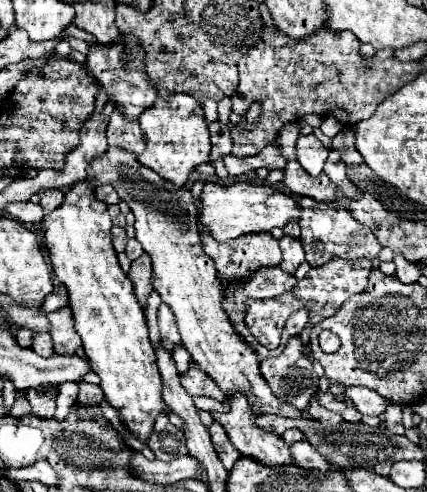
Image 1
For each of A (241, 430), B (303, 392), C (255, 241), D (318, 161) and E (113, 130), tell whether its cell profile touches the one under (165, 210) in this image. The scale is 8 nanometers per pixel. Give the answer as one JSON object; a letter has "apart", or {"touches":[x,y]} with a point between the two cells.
{"A":{"touches":[245,399]},"B":{"touches":[274,394]},"C":{"touches":[209,256]},"D":"apart","E":{"touches":[123,149]}}

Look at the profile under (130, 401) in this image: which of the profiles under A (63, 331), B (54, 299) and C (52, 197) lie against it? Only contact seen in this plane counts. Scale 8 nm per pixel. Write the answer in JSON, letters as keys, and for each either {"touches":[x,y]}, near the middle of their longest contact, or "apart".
{"A":{"touches":[74,326]},"B":{"touches":[66,292]},"C":{"touches":[57,206]}}

